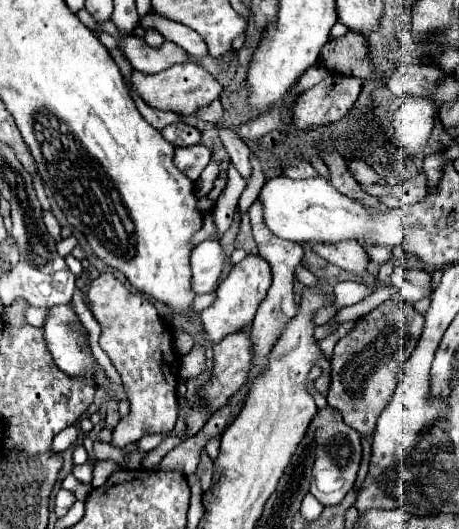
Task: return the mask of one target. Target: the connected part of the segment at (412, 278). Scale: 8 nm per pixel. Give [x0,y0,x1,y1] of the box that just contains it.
[391,265,431,303]

